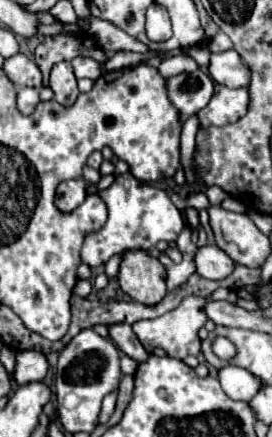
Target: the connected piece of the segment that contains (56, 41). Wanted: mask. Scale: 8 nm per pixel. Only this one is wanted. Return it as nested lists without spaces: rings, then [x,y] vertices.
[[[57,34],[45,36],[43,42],[35,48],[35,62],[43,72],[43,84],[49,80],[49,72],[57,62],[73,60],[77,56],[89,56],[97,62],[105,62],[107,54],[97,46],[91,36],[75,36],[75,34]]]

